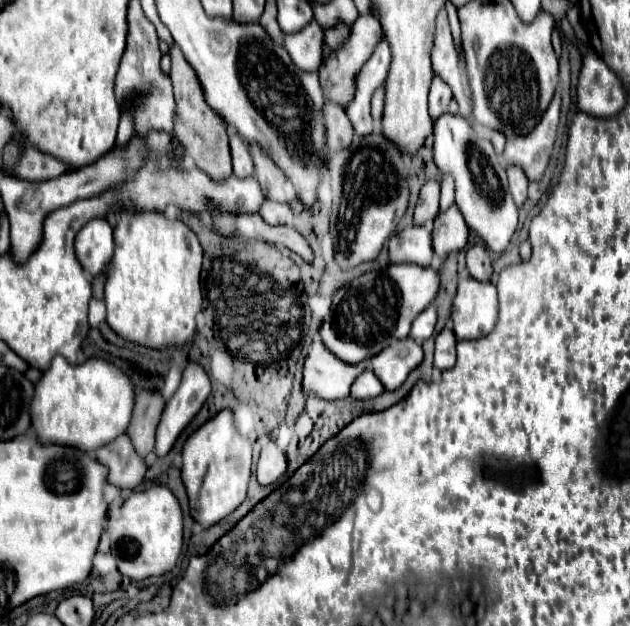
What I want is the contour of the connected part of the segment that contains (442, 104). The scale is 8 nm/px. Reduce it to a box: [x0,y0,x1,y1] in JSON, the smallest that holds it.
[429,77,451,121]

